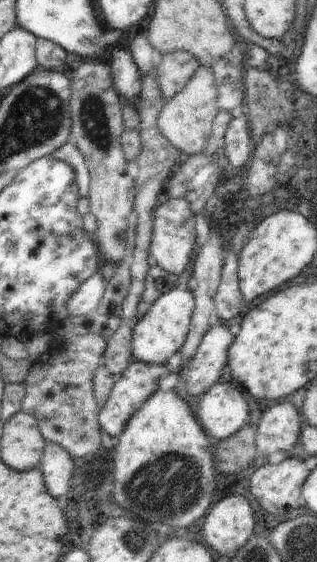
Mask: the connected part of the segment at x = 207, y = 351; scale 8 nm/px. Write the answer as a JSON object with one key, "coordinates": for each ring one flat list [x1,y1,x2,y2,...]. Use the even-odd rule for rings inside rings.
{"coordinates":[[218,325,202,337,183,378,190,396,202,396,217,383,222,368,228,363,229,348,234,339,226,326]]}

